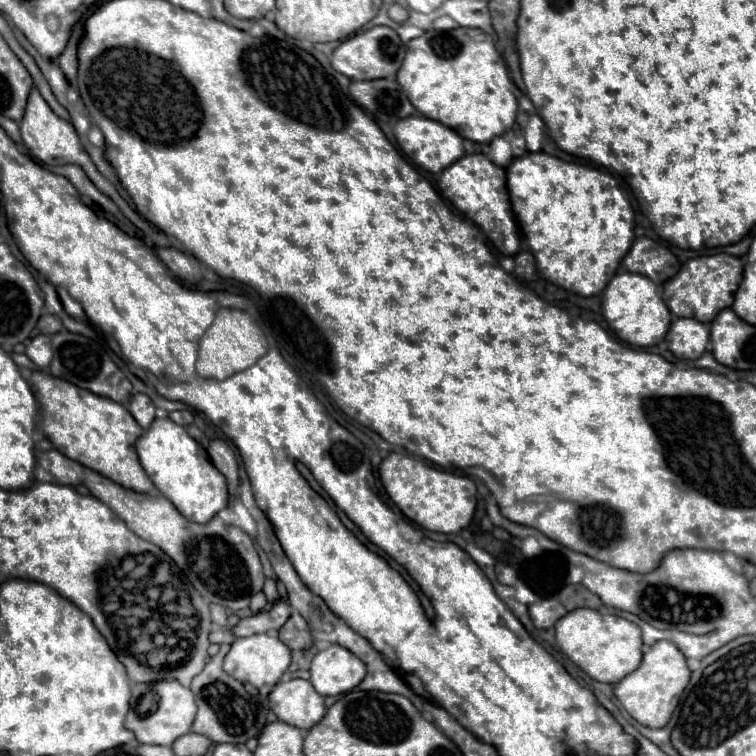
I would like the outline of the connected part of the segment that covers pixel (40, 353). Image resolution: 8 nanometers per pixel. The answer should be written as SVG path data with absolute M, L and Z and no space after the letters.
M35 336L29 344L27 344L27 350L25 354L35 362L37 368L47 368L51 358L53 358L53 352L51 352L51 338L49 336Z

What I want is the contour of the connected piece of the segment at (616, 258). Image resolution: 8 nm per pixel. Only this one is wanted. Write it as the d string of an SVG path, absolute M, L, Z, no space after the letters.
M527 152L517 156L505 168L505 172L511 208L527 238L538 274L579 296L601 294L605 284L617 274L617 268L633 242L633 210L616 178L599 168L565 162L545 152Z

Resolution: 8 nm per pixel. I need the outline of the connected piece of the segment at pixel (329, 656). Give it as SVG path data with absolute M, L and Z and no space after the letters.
M331 644L311 660L311 684L321 696L337 696L353 690L367 674L365 664L347 648Z

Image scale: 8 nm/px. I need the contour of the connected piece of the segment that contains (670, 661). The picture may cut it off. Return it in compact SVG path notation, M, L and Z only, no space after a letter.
M659 640L653 646L645 648L641 666L631 674L627 674L621 682L617 682L613 692L633 720L649 728L663 728L669 722L673 710L677 708L679 696L689 684L689 676L691 676L691 670L687 668L687 662L681 650L669 640Z

